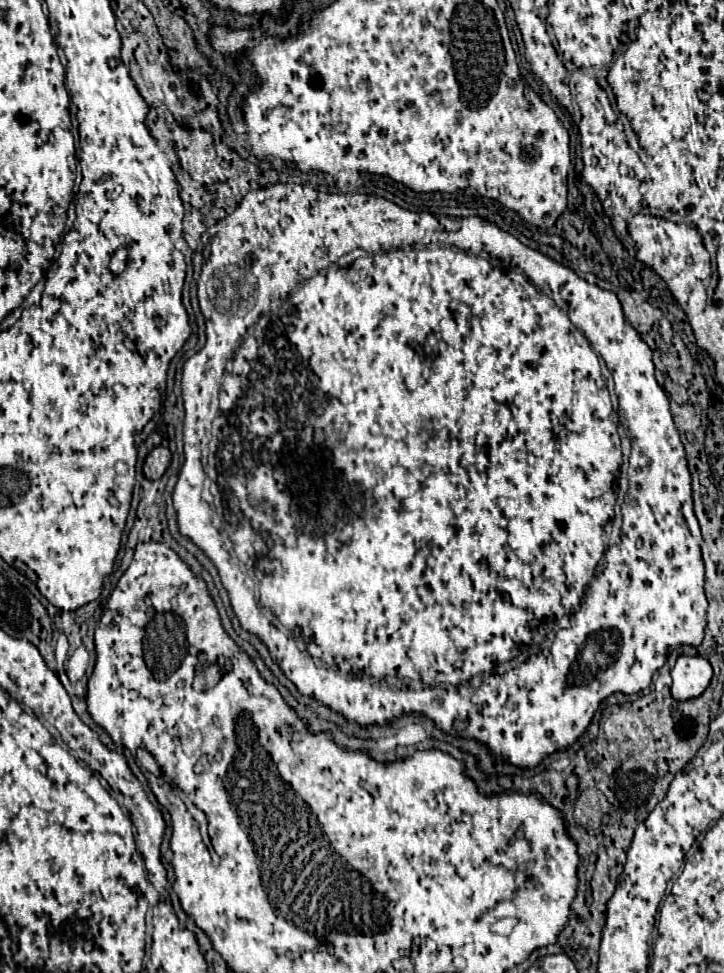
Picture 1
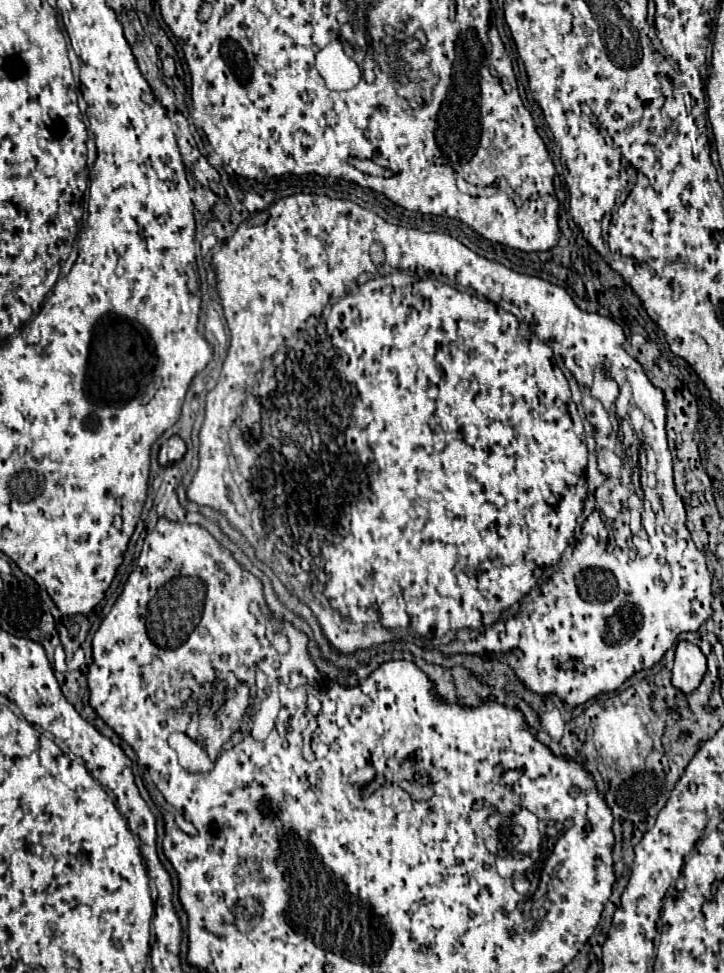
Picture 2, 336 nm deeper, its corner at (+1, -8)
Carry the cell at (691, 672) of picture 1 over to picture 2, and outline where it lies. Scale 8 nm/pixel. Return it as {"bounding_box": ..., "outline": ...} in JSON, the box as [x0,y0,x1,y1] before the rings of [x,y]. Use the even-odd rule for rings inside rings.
{"bounding_box":[673,640,707,692],"outline":[[[681,640],[675,650],[673,664],[673,686],[681,692],[693,692],[707,670],[707,660],[699,646]]]}

